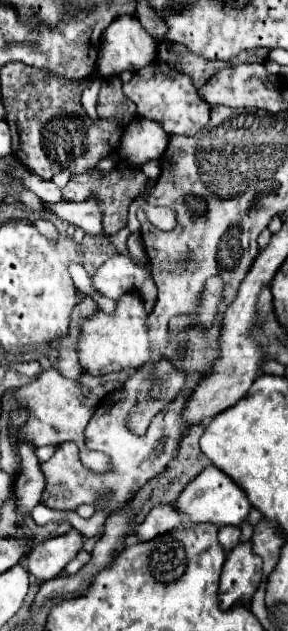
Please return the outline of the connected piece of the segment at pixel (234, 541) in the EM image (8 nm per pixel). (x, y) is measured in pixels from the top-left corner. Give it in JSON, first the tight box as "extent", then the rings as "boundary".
{"extent":[218,527,240,553],"boundary":[[[220,527],[218,541],[220,541],[222,549],[228,553],[230,549],[234,549],[240,543],[240,529],[238,527]]]}

